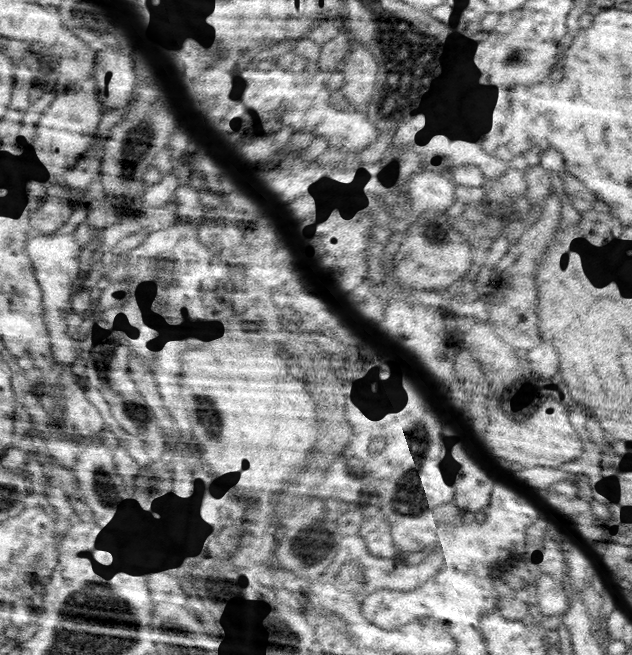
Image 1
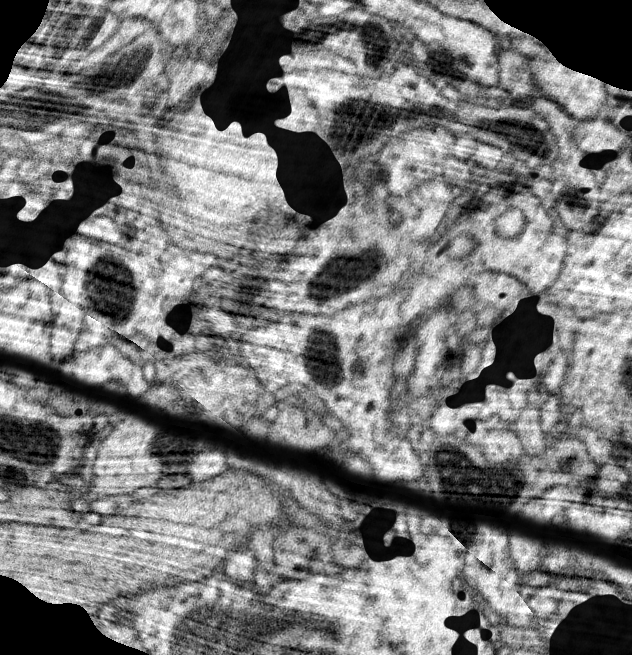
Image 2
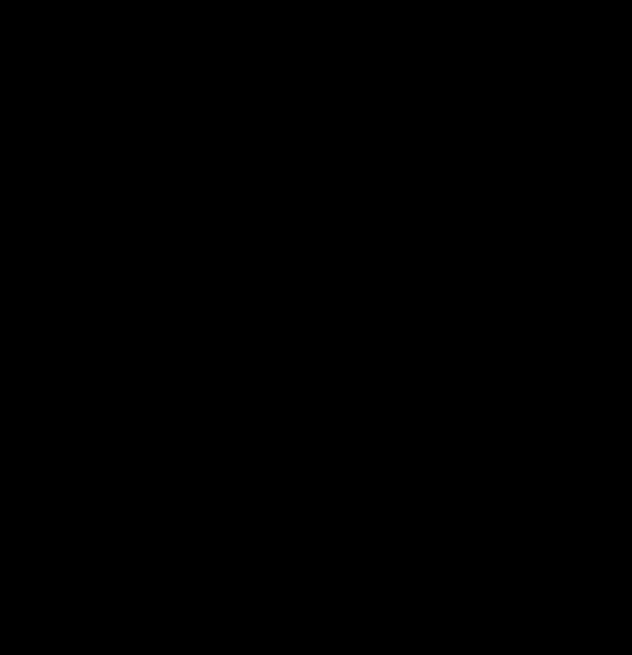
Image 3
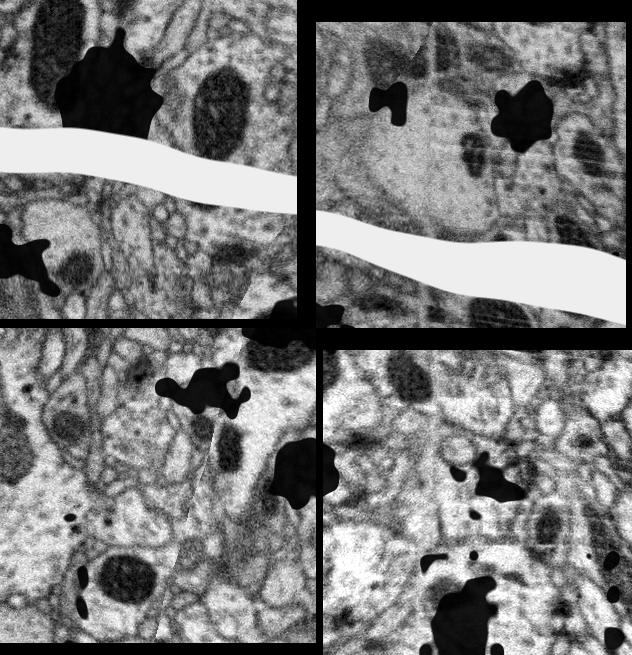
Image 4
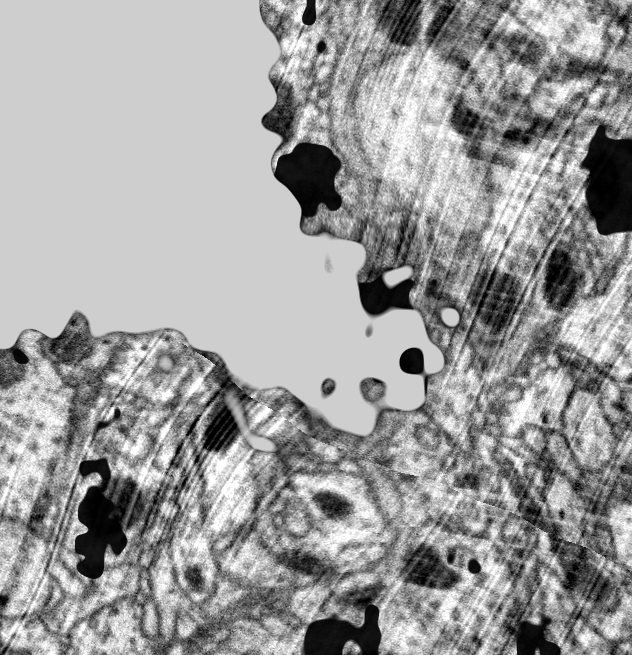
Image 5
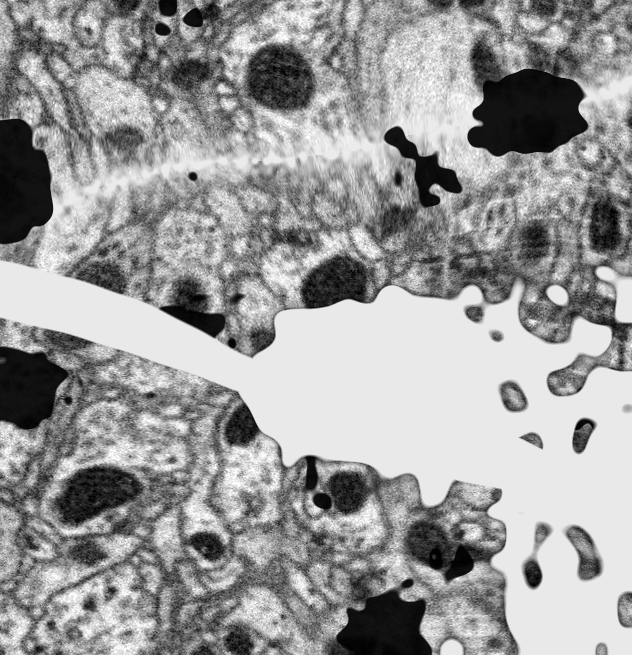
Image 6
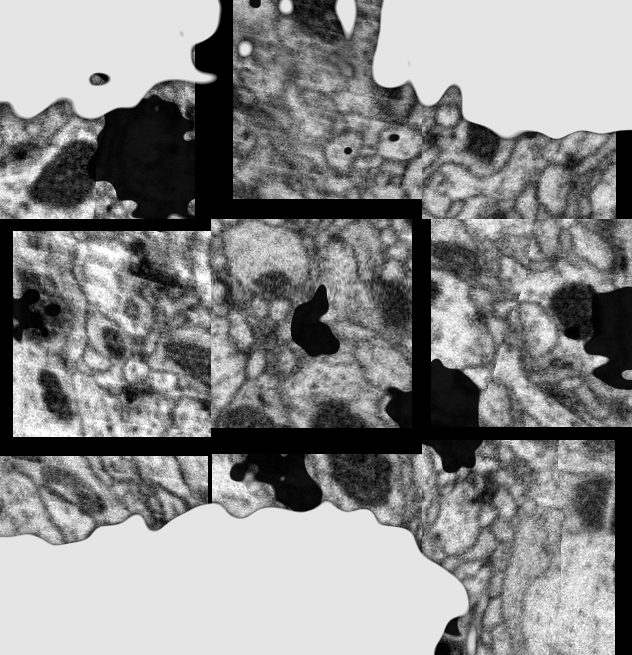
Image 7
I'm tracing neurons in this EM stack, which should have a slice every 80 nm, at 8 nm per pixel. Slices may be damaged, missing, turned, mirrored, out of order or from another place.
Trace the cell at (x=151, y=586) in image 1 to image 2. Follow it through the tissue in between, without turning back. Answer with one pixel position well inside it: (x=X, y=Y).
(x=128, y=29)

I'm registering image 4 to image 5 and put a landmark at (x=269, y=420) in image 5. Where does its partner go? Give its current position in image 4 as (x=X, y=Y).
(x=262, y=432)

